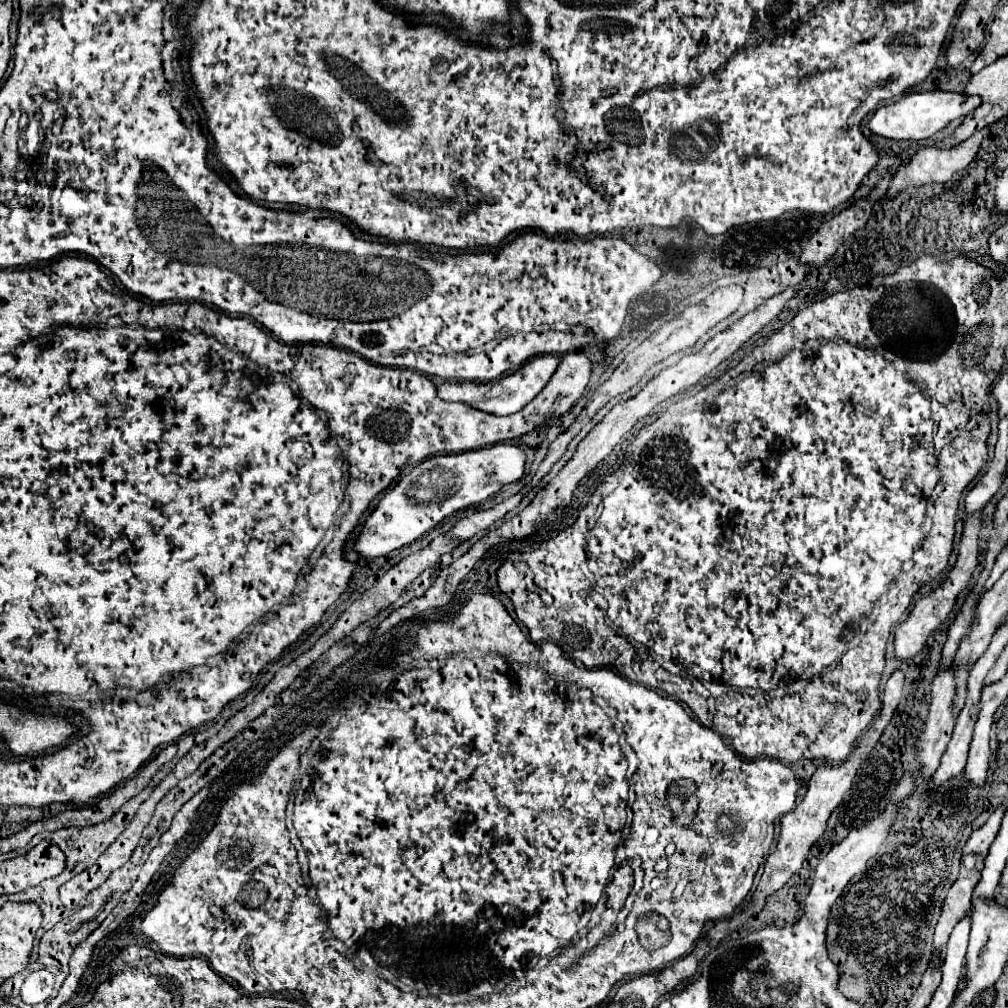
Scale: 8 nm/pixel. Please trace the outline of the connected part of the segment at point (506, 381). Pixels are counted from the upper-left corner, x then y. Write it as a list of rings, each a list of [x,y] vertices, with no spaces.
[[[545,354],[545,356],[533,358],[531,362],[527,362],[517,372],[507,374],[501,380],[495,380],[495,382],[485,382],[485,384],[477,384],[477,382],[445,382],[445,384],[439,386],[439,398],[447,400],[447,402],[463,402],[463,404],[469,404],[471,408],[483,410],[487,414],[509,416],[509,414],[519,412],[521,408],[525,408],[547,386],[547,382],[555,374],[557,366],[559,366],[559,358]]]

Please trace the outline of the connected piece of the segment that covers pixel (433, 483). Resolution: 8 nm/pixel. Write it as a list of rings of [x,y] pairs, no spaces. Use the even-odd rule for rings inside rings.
[[[495,444],[459,454],[431,456],[409,474],[401,476],[397,486],[383,496],[375,512],[367,518],[359,540],[355,542],[355,550],[363,558],[387,556],[397,548],[413,544],[457,510],[485,502],[505,484],[521,480],[523,474],[525,452],[513,444]]]

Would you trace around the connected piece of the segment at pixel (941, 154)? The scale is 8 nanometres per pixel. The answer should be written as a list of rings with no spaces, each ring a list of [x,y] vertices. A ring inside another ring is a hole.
[[[987,128],[973,134],[971,138],[967,138],[965,142],[961,142],[953,148],[923,148],[923,150],[919,150],[911,158],[911,162],[907,166],[901,166],[897,170],[897,174],[893,176],[891,186],[887,190],[889,196],[907,190],[909,180],[921,180],[921,186],[931,184],[931,182],[945,184],[947,180],[951,180],[951,176],[955,172],[959,172],[971,164],[985,134],[987,134]]]

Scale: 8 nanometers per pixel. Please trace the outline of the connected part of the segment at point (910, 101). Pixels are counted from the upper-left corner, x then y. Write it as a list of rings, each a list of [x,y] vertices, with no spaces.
[[[943,90],[915,92],[915,94],[903,96],[893,104],[879,106],[869,122],[869,128],[873,134],[879,134],[891,140],[927,140],[939,130],[943,130],[949,122],[967,116],[979,104],[981,104],[979,96],[965,96],[959,92],[943,92]]]

